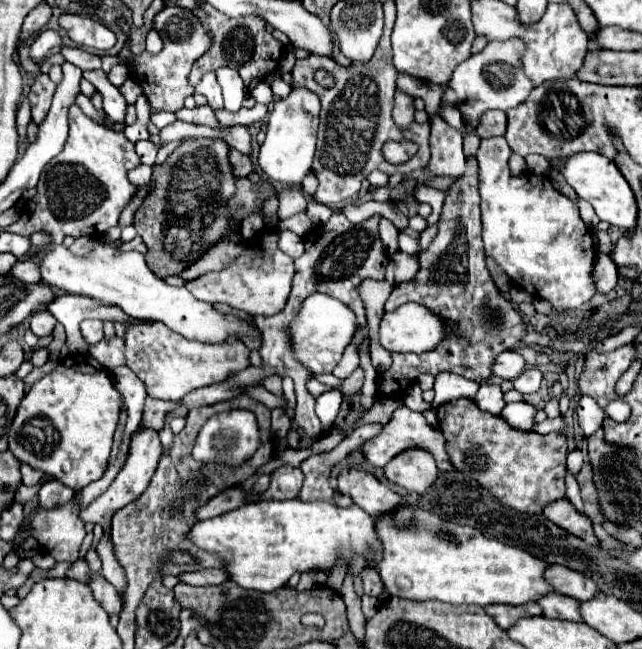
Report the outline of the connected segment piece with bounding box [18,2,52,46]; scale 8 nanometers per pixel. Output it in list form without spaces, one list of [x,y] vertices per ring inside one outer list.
[[[42,2],[38,8],[34,8],[34,10],[26,16],[26,20],[24,20],[24,26],[22,26],[22,32],[20,32],[18,46],[20,46],[28,36],[36,34],[36,32],[48,22],[50,14],[52,14],[52,8],[50,8],[46,2]]]

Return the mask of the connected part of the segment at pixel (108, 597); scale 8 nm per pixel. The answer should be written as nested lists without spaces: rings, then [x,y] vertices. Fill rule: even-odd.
[[[94,574],[94,576],[90,578],[88,586],[90,586],[94,598],[102,604],[102,608],[104,608],[108,614],[118,614],[118,612],[122,610],[122,602],[120,602],[120,598],[118,598],[118,594],[116,594],[116,588],[114,588],[110,582],[106,582],[100,574]]]

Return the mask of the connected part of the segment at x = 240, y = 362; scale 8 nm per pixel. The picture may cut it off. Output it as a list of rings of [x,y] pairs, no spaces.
[[[132,322],[126,330],[124,344],[126,366],[144,382],[148,396],[158,400],[180,400],[196,388],[222,382],[230,374],[250,366],[250,350],[236,336],[228,336],[218,344],[194,342],[172,332],[162,322]]]

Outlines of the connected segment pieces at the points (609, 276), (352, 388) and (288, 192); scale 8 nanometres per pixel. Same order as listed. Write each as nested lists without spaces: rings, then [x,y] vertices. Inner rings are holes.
[[[600,254],[594,266],[594,284],[596,284],[596,292],[598,294],[608,294],[610,290],[614,290],[614,282],[618,282],[618,270],[616,264],[612,262],[612,258],[608,254]]]
[[[358,368],[352,376],[348,376],[348,378],[342,382],[342,386],[338,388],[340,394],[342,394],[342,400],[346,400],[346,396],[352,398],[356,392],[360,392],[360,388],[362,388],[362,380],[364,380],[364,372],[362,372],[362,368]]]
[[[284,188],[278,192],[278,200],[280,200],[280,208],[278,208],[278,216],[284,220],[292,214],[300,214],[306,212],[306,196],[298,190],[298,188]]]

